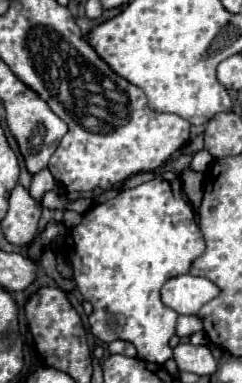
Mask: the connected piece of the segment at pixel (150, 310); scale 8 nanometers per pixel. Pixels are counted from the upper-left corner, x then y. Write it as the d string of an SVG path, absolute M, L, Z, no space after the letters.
M174 174L174 180L154 178L136 188L122 190L116 198L110 198L84 214L82 222L74 226L66 238L66 254L72 264L78 290L82 298L94 306L92 314L88 316L90 332L104 344L120 338L132 342L138 348L138 358L154 364L164 364L172 358L172 348L168 346L168 342L176 332L178 318L174 310L162 304L160 288L166 280L186 274L192 262L202 256L206 248L202 232L194 220L194 212L184 200L181 183L176 182L179 178L177 176Z

